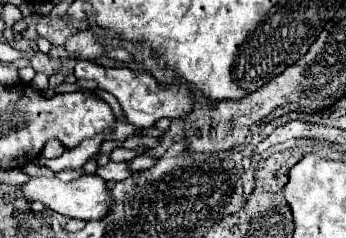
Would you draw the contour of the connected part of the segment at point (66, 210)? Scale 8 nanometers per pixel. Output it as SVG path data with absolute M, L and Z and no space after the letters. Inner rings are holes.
M84 174L84 176L80 176L78 180L72 180L72 182L62 182L56 176L52 176L52 178L32 178L28 184L18 188L18 196L20 194L26 196L28 202L38 200L58 214L64 214L68 218L80 218L80 220L86 220L86 222L102 218L112 208L112 196L110 196L110 190L106 188L106 180L96 176L96 174Z

